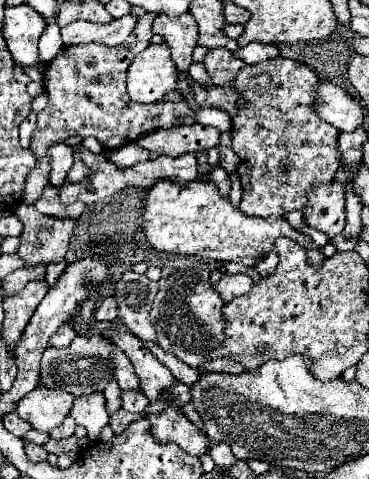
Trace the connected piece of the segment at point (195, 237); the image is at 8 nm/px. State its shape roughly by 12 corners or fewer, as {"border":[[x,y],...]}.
{"border":[[159,180],[147,194],[155,250],[255,266],[279,236],[321,266],[283,216],[243,214],[215,182]]}

